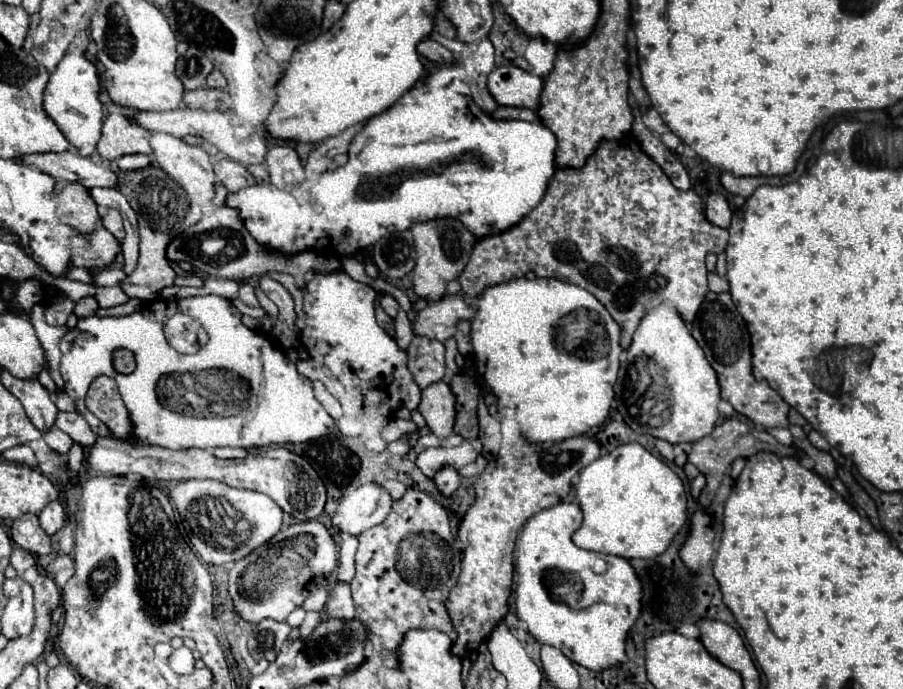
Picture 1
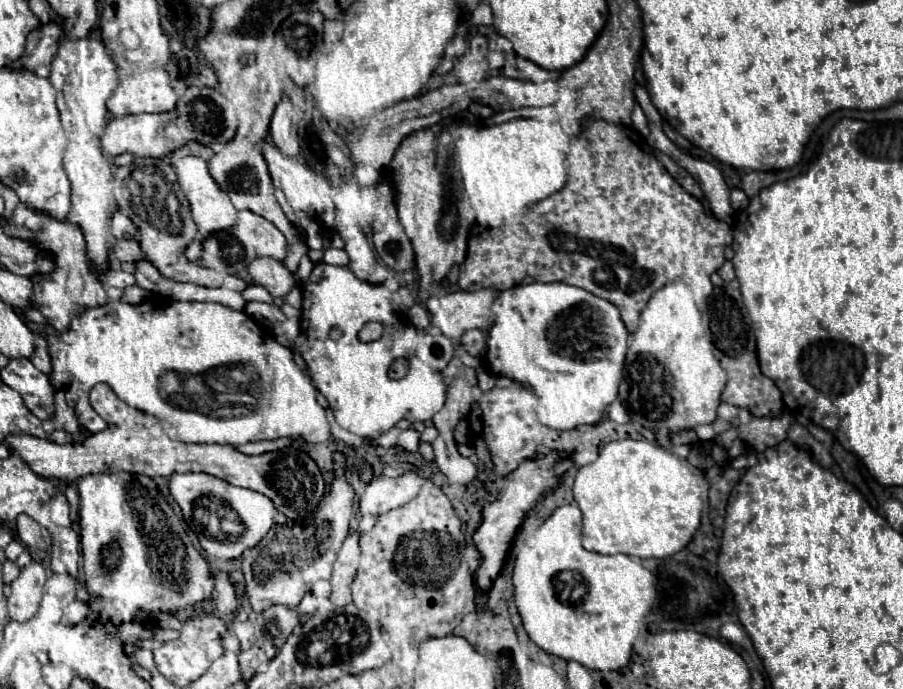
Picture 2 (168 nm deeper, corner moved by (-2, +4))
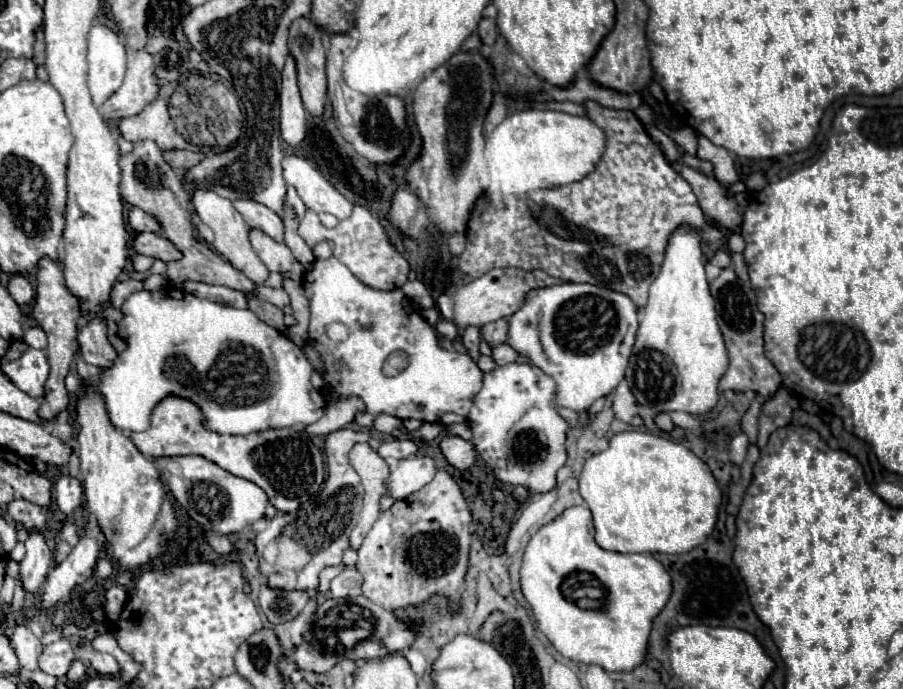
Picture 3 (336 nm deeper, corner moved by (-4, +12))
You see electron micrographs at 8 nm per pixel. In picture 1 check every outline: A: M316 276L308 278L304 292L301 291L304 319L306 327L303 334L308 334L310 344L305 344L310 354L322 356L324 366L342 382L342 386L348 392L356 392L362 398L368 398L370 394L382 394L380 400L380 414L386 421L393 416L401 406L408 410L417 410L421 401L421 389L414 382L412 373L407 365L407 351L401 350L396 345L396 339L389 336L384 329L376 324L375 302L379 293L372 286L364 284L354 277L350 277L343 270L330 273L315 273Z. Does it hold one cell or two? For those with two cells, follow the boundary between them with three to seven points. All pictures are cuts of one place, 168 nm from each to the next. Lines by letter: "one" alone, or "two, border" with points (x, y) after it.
A: one

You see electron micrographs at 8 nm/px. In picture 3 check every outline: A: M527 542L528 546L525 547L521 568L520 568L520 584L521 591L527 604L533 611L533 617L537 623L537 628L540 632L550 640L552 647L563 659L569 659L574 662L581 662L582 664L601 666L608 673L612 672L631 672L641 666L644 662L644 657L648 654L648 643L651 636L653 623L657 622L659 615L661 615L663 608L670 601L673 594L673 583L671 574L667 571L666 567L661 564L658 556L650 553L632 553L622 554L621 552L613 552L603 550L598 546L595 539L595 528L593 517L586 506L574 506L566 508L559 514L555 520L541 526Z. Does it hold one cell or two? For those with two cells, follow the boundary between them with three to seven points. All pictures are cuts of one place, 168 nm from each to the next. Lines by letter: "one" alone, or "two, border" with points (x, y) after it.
A: one

